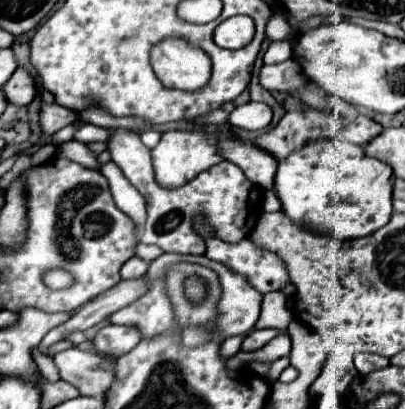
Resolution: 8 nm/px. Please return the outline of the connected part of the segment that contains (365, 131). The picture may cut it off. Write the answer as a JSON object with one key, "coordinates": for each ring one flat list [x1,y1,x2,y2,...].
{"coordinates":[[359,116,357,120,353,120,351,124,347,124,345,128,343,128,343,138,345,140,349,140,349,142,353,142,353,144,357,144,357,146,367,146,377,134,381,134,381,130,383,130,383,126,381,124,377,124,377,122,373,122,371,118,367,118,367,116]]}

